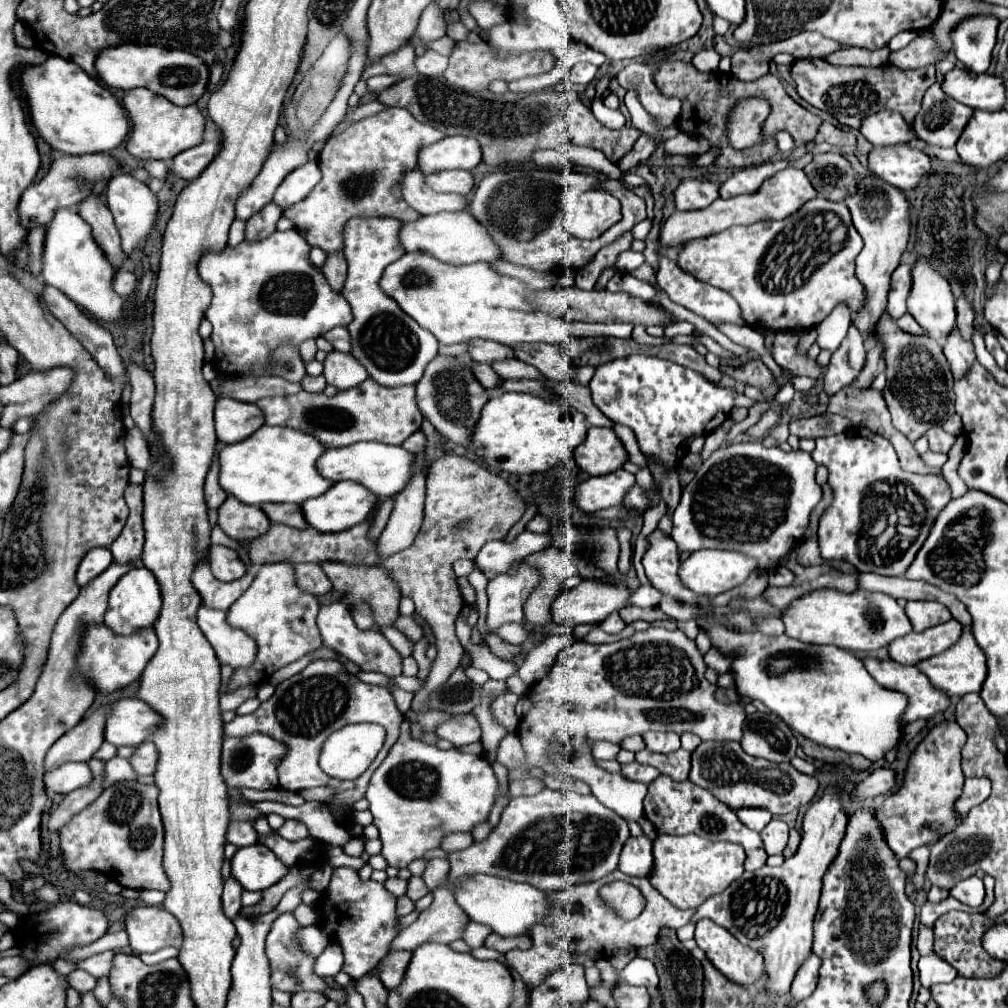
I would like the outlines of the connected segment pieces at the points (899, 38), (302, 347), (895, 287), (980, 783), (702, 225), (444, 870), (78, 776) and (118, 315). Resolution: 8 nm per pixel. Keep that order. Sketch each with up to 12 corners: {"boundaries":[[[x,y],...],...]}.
{"boundaries":[[[913,32],[891,38],[889,50],[901,50],[913,40]],[[305,340],[299,344],[303,362],[315,358],[315,340]],[[899,264],[891,276],[887,310],[895,320],[905,314],[911,266]],[[967,778],[957,812],[965,816],[991,794],[989,778]],[[785,168],[753,194],[675,210],[661,246],[685,246],[735,224],[781,220],[815,190]],[[445,858],[427,862],[423,880],[429,890],[449,874]],[[67,762],[45,774],[45,786],[69,794],[89,786],[83,762]],[[75,210],[47,226],[43,282],[117,324],[117,268]]]}

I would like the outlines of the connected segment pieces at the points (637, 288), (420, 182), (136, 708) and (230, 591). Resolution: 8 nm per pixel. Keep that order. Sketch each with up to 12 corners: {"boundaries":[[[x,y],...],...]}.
{"boundaries":[[[619,272],[609,282],[611,292],[657,300],[657,292],[647,282]],[[419,168],[405,172],[405,202],[419,214],[463,210],[465,196],[433,192]],[[119,698],[105,722],[113,746],[137,746],[161,724],[139,698]],[[209,548],[191,582],[207,606],[229,610],[255,578],[251,568],[235,582],[219,582],[209,568]]]}

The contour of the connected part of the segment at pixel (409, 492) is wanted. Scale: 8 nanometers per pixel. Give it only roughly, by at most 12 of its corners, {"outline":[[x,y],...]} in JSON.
{"outline":[[423,456],[377,540],[379,558],[409,548],[423,522]]}

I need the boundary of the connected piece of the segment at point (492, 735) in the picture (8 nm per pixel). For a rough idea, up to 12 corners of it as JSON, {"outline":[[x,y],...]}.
{"outline":[[491,700],[473,710],[483,736],[485,758],[497,758],[499,742],[507,730],[491,716]]}

